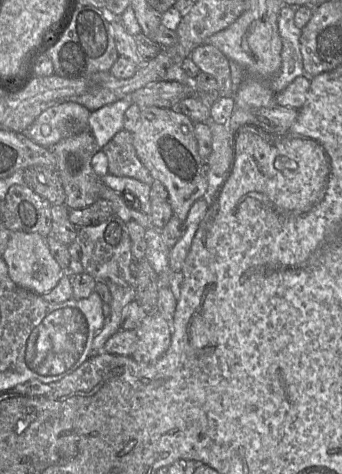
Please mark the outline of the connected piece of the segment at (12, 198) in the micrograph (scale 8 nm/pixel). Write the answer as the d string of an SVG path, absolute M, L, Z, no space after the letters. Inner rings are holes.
M14 184L1 201L3 226L10 232L39 234L46 238L52 226L52 204L27 186Z

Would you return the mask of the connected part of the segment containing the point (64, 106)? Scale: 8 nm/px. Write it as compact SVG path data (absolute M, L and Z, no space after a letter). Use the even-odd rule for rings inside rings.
M64 102L43 111L24 132L32 141L50 148L64 138L89 129L91 111L74 102Z

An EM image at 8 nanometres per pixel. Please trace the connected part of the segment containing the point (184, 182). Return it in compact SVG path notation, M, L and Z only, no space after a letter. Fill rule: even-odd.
M141 108L140 120L132 133L133 146L142 165L167 190L173 215L185 221L194 202L208 191L207 162L198 152L194 122L172 108Z

